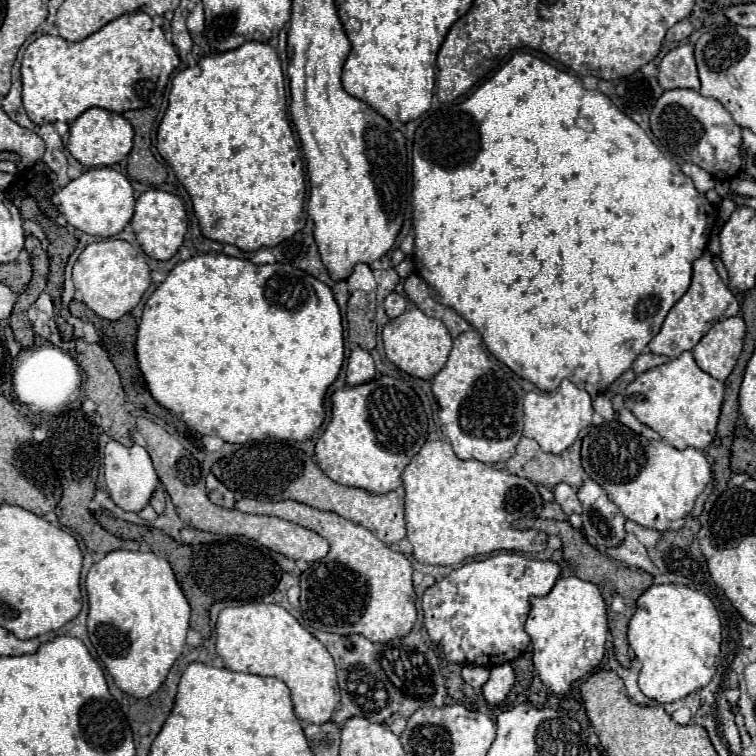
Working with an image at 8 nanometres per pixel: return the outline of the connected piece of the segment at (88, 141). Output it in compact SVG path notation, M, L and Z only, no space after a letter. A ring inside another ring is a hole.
M88 109L70 127L68 151L84 167L114 165L114 163L122 161L130 153L130 149L132 149L132 137L134 137L134 131L132 131L130 123L122 115L106 111L106 109Z

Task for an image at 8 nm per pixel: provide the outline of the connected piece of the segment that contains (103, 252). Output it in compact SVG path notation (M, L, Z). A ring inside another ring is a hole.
M122 239L90 243L74 263L74 299L90 307L98 317L116 321L132 311L150 287L150 267L144 255Z

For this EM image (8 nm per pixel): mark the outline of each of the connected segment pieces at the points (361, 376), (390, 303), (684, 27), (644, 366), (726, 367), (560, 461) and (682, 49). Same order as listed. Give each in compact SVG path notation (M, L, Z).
M360 347L352 349L348 357L348 367L346 367L346 383L360 385L364 381L372 381L372 377L376 377L376 367L370 353Z
M390 293L390 295L386 297L386 301L384 301L384 309L386 309L386 315L388 315L390 319L402 315L402 313L406 311L406 297L402 297L402 295L398 295L398 293Z
M682 19L680 23L676 23L668 33L666 33L666 39L672 43L672 41L684 41L686 37L690 37L692 33L692 23L688 19Z
M644 351L644 353L640 353L638 359L634 361L632 369L634 369L636 375L640 375L640 373L644 373L644 371L648 371L648 369L652 369L652 367L658 367L658 365L662 365L662 363L666 363L666 361L668 361L668 357L664 357L664 355L654 355L654 353L650 353L650 351Z
M730 317L712 325L712 329L692 349L698 367L714 379L724 381L740 357L744 333L746 325L742 317Z
M522 437L516 453L506 461L506 469L518 477L526 477L536 485L554 487L556 483L568 483L580 487L584 481L584 469L580 465L580 441L568 447L562 455L550 455L528 437Z
M680 45L668 51L660 61L658 71L660 71L658 83L662 89L678 89L678 87L688 87L694 91L700 89L692 45Z

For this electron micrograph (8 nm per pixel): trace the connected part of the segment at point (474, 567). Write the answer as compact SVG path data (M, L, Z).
M498 553L482 561L466 563L424 591L422 597L424 629L428 631L430 641L446 651L448 661L460 665L480 665L480 667L488 665L494 667L514 661L530 645L530 637L524 631L524 623L530 611L530 597L548 595L558 577L560 577L560 567L554 561L526 559L518 553Z

